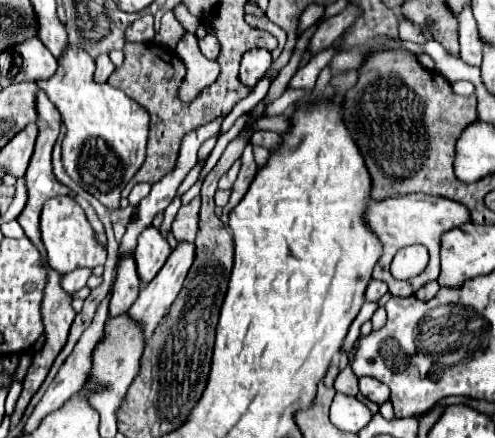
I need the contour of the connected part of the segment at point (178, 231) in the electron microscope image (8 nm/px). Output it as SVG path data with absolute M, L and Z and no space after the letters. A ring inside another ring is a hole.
M193 198L189 204L181 206L171 230L175 234L177 240L187 240L193 242L197 228L199 228L199 206L201 206L201 198Z

